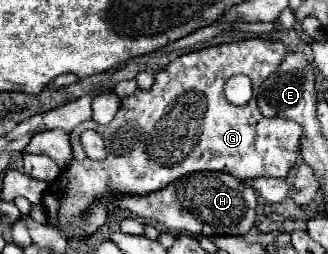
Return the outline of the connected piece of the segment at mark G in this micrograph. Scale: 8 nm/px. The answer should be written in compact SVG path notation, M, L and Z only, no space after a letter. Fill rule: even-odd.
M242 40L242 42L230 42L220 44L196 52L182 54L180 58L172 60L164 70L160 70L154 78L154 84L150 90L140 90L132 96L126 96L120 104L120 110L116 118L108 126L98 126L94 120L86 120L80 126L76 126L70 132L70 142L74 150L74 162L64 170L56 182L52 182L44 194L44 208L48 212L48 222L56 224L66 230L80 230L86 220L86 212L96 200L104 200L108 204L108 210L112 212L116 206L112 202L112 192L126 192L126 194L150 194L164 186L168 186L172 180L186 176L190 172L226 172L234 174L234 178L250 180L258 176L272 176L272 178L286 178L290 168L294 166L298 158L298 136L300 132L294 128L296 124L282 118L264 118L258 110L256 96L246 106L234 106L224 96L224 82L234 74L246 74L252 80L254 92L258 86L274 74L280 67L286 48L278 40ZM84 130L94 130L104 138L106 144L106 160L92 162L86 158L84 148L80 144L80 134Z

